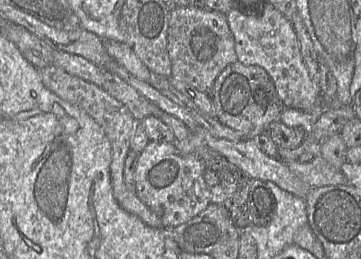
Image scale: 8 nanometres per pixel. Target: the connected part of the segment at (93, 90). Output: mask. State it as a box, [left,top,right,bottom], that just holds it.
[39,65,164,228]

